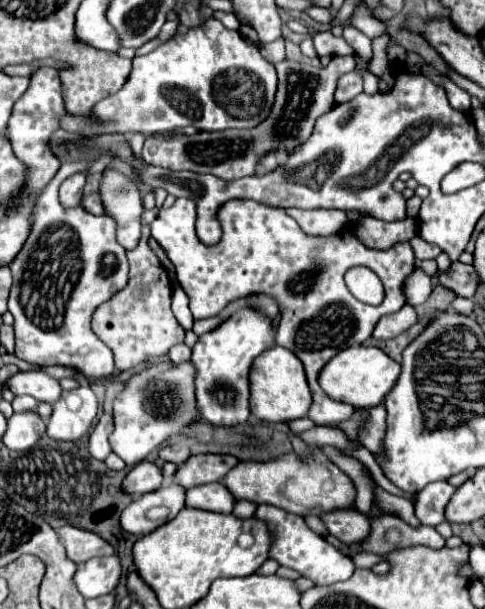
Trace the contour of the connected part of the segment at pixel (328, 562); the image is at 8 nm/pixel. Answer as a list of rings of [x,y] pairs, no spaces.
[[[260,504],[256,514],[258,518],[264,518],[272,530],[274,542],[272,542],[272,550],[270,550],[270,558],[280,562],[280,566],[288,566],[298,570],[302,576],[314,580],[318,586],[322,584],[334,584],[334,582],[342,582],[348,580],[354,574],[354,562],[352,558],[344,556],[342,552],[338,552],[332,544],[328,544],[322,536],[318,536],[316,532],[312,532],[304,518],[288,514],[284,510],[276,510],[274,506],[264,506]]]

